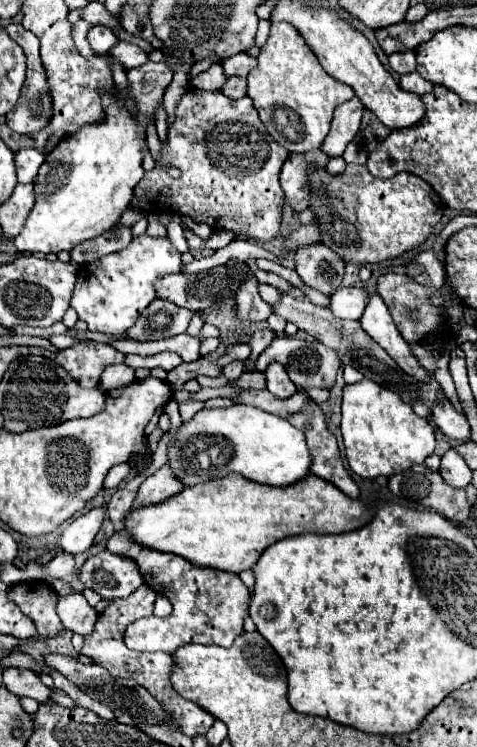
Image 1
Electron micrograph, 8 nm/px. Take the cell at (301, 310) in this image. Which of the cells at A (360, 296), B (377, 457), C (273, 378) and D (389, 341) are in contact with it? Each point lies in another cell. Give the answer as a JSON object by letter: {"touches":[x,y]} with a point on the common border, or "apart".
{"A":{"touches":[339,317]},"B":{"touches":[397,396]},"C":"apart","D":{"touches":[390,355]}}

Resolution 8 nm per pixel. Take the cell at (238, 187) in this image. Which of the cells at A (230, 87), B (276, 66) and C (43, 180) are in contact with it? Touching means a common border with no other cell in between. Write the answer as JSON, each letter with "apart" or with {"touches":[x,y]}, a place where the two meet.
{"A":{"touches":[231,97]},"B":{"touches":[264,125]},"C":{"touches":[134,188]}}

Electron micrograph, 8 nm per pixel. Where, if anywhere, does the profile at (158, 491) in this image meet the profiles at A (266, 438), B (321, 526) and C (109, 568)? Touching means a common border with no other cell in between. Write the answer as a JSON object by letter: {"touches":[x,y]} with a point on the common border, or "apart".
{"A":{"touches":[175,473]},"B":{"touches":[162,500]},"C":"apart"}

